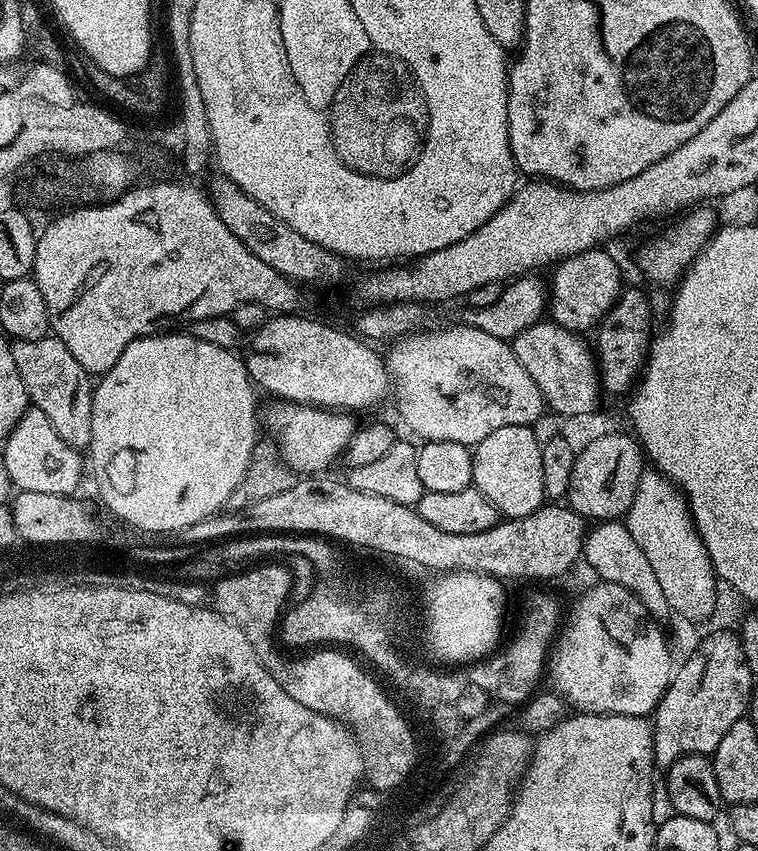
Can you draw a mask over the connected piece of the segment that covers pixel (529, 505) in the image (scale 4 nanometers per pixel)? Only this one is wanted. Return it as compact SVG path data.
M526 424L502 426L494 430L494 434L482 438L480 444L475 445L472 454L472 483L478 491L486 494L486 498L490 498L490 502L501 517L529 516L530 513L537 512L545 503L546 497L542 486L542 440L532 431L533 429Z

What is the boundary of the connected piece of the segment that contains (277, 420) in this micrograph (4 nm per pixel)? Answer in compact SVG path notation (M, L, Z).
M273 403L268 412L268 428L273 432L274 443L284 461L297 474L324 474L335 460L343 457L350 438L358 424L349 413L327 408L311 408L309 404Z

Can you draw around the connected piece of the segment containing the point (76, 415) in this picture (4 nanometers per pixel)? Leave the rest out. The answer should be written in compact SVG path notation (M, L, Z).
M46 335L41 340L26 342L18 340L12 344L14 366L18 366L18 374L28 391L31 407L42 410L46 418L50 418L50 426L72 448L87 449L90 442L90 418L92 417L92 394L94 391L90 373L83 368L66 350L66 346L58 337Z

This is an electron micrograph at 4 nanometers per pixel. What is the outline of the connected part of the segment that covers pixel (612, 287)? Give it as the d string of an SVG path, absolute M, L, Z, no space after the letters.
M603 247L592 248L589 250L589 252L579 252L578 254L574 254L573 256L566 256L563 260L559 261L559 263L555 265L556 273L554 273L552 276L552 288L550 284L550 291L547 293L546 296L546 308L547 311L550 313L550 316L552 312L551 319L560 328L565 328L566 330L570 330L571 332L577 334L587 333L587 328L589 328L589 330L595 329L597 325L599 325L600 321L603 320L606 313L611 310L613 304L615 304L616 302L616 299L618 299L618 297L620 296L620 293L622 291L622 283L620 284L620 268L618 265L616 265L615 258L612 257L610 253L604 251L608 250L605 250Z

